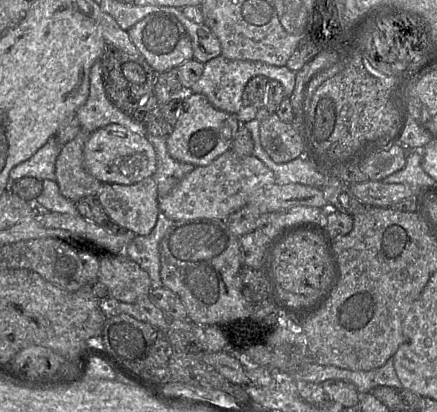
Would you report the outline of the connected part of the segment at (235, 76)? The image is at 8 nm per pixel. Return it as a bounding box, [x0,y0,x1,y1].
[185,54,296,114]

